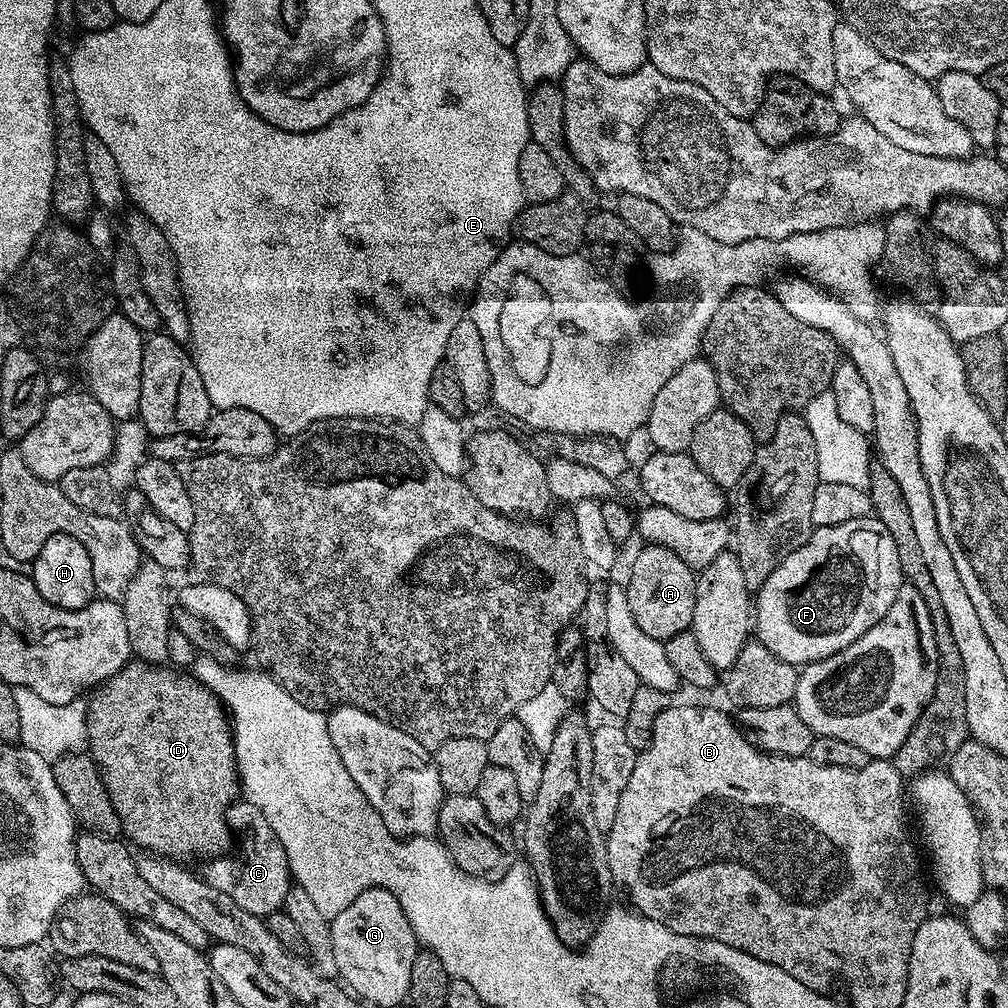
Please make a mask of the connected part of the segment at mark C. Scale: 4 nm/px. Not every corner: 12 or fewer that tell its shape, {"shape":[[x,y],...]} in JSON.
{"shape":[[237,799],[226,819],[238,846],[203,879],[250,914],[281,911],[294,884],[262,810]]}

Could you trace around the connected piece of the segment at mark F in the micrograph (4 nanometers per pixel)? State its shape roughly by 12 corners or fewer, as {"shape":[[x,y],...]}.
{"shape":[[875,515],[818,528],[754,596],[797,666],[890,610],[898,550]]}

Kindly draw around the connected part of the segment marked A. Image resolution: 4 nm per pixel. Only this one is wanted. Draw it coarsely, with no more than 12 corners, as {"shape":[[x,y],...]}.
{"shape":[[641,547],[626,579],[645,634],[689,631],[697,573],[674,550]]}

